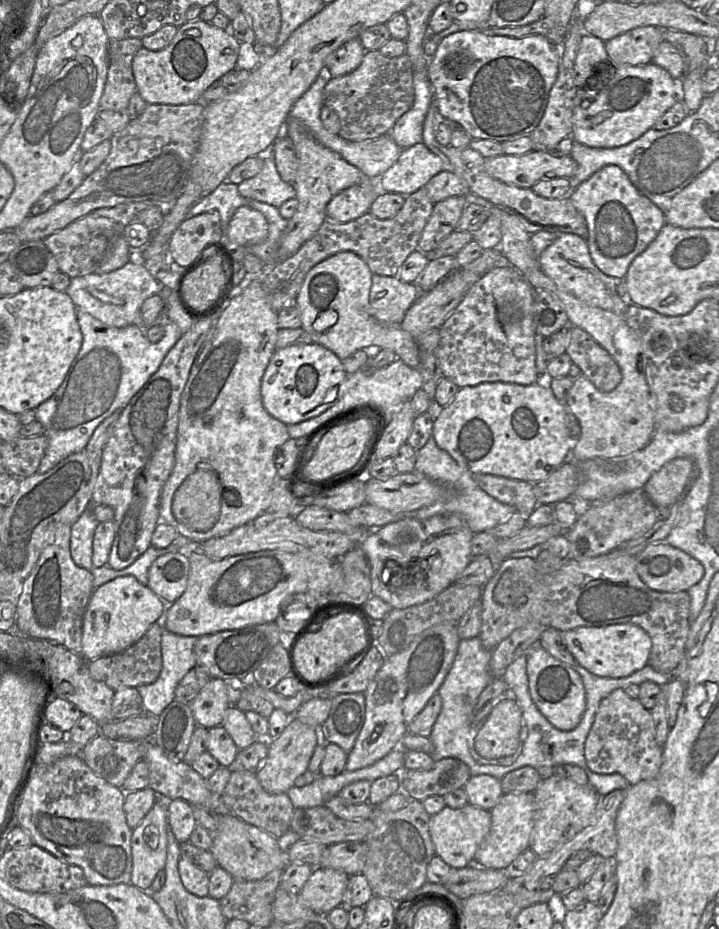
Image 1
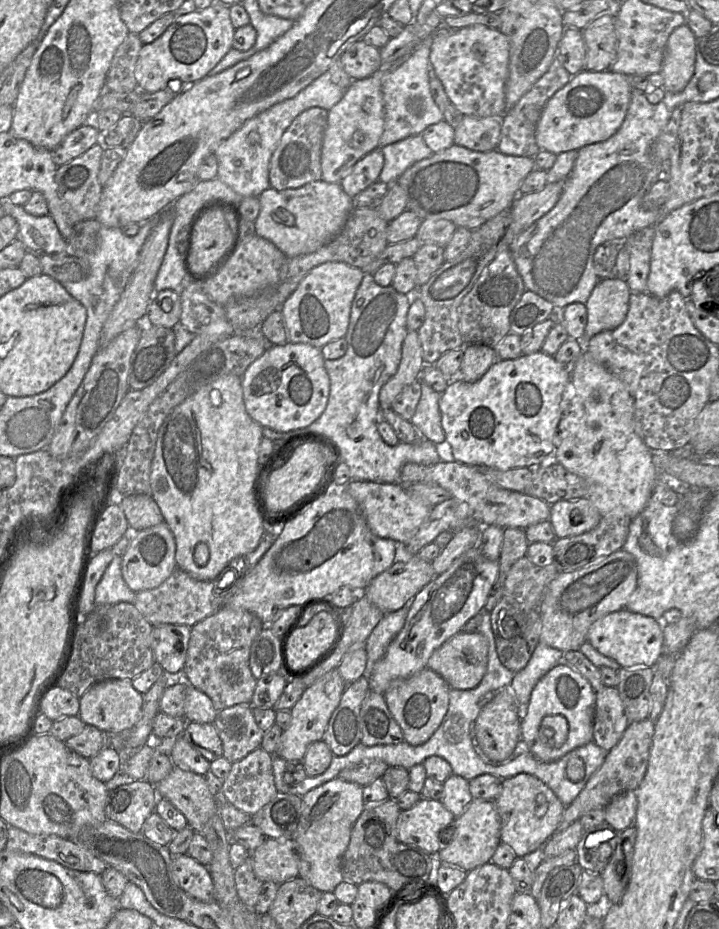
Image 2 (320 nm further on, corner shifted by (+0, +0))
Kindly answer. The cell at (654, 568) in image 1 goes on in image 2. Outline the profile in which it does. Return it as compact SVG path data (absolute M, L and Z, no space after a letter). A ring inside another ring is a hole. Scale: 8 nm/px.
M622 549L578 570L559 573L549 584L542 601L540 643L564 653L579 650L587 642L587 634L593 623L626 608L637 581L636 559Z

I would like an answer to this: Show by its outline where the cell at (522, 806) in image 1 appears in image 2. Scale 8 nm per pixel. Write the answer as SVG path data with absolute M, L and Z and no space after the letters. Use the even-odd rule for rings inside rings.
M473 800L464 812L453 822L454 840L446 848L440 850L435 859L448 867L460 868L469 872L483 864L491 862L500 840L500 816L494 801Z

